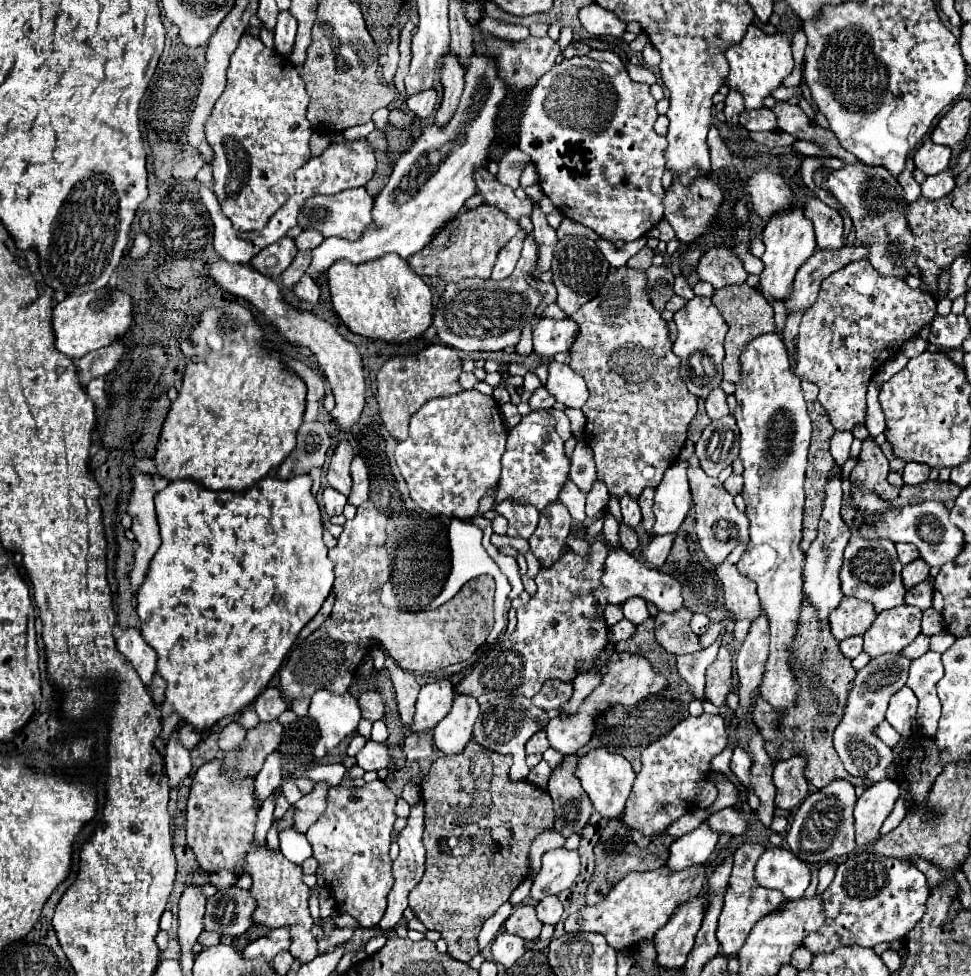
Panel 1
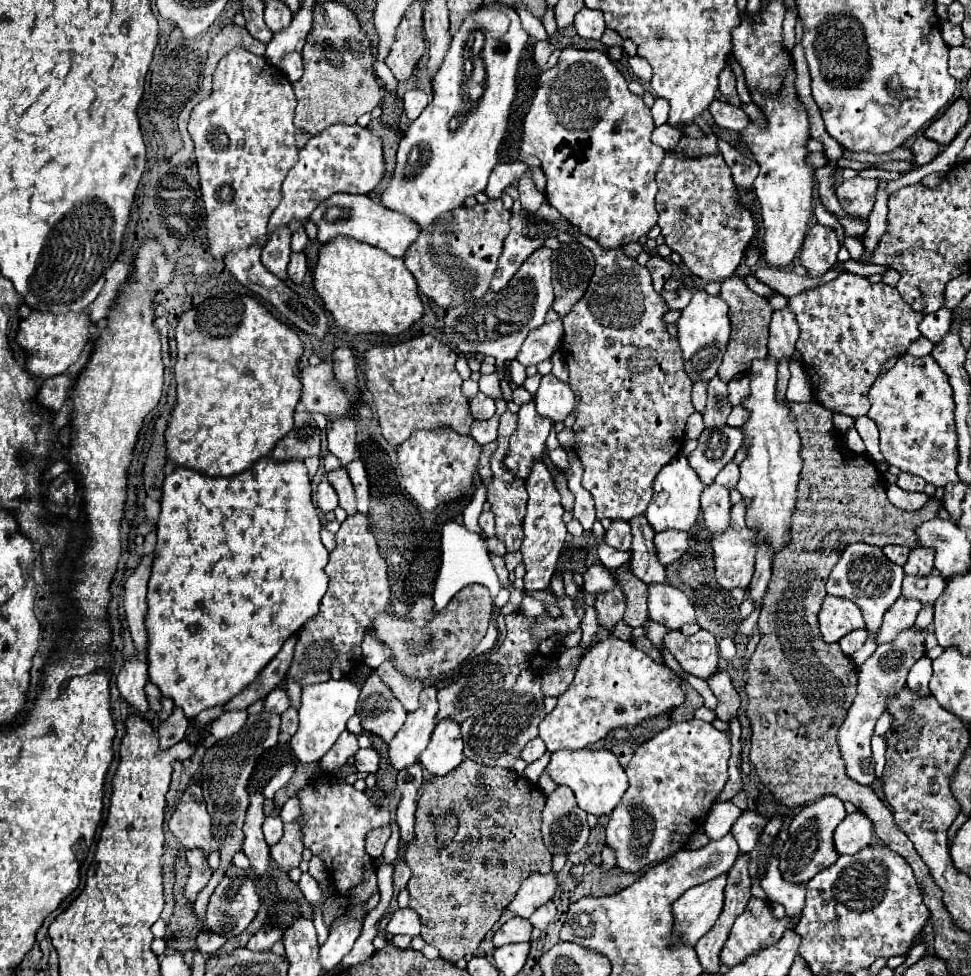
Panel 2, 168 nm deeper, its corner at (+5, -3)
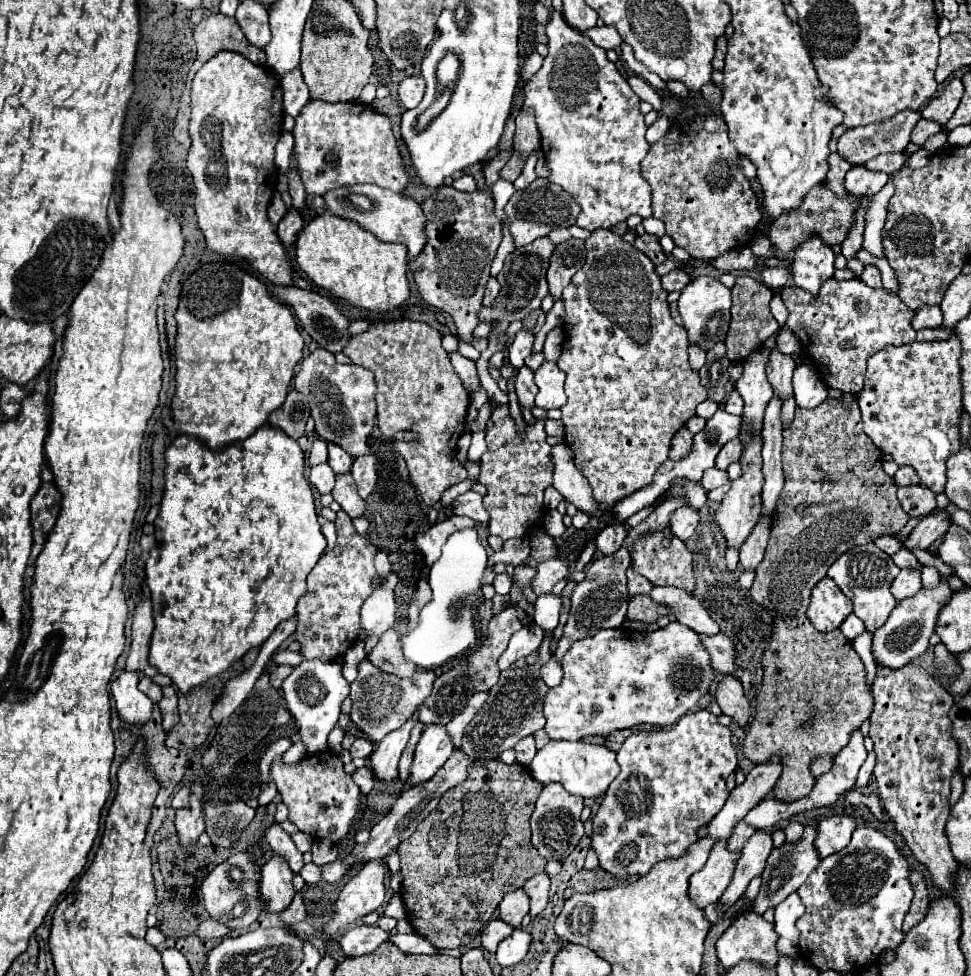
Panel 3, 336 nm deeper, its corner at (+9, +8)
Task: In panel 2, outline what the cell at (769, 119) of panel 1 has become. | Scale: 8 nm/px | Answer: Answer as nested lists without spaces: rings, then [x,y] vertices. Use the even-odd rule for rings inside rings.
[[[713,100],[711,104],[711,116],[715,120],[717,126],[721,128],[729,128],[729,130],[745,130],[749,126],[749,116],[737,108],[737,106],[731,106],[727,102],[721,102],[721,100]]]

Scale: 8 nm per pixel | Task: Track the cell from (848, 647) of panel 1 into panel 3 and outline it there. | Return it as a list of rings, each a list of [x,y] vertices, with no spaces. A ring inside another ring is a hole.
[[[851,615],[851,617],[847,617],[847,619],[845,619],[845,623],[843,623],[839,629],[841,629],[841,633],[843,633],[849,641],[853,641],[857,635],[861,635],[861,633],[865,631],[865,625],[861,623],[861,619],[859,619],[859,617]]]

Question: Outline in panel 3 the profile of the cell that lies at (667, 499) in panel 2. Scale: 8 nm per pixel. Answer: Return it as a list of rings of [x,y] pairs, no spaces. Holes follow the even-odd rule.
[[[677,483],[673,485],[667,493],[667,497],[675,497],[675,495],[683,495],[689,503],[689,507],[703,507],[707,503],[707,491],[701,487],[701,483]]]

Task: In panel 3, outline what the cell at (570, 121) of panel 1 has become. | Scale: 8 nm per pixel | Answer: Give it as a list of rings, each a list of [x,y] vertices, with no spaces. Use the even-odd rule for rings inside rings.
[[[553,11],[545,33],[549,37],[549,55],[545,57],[543,67],[525,83],[523,105],[535,111],[543,153],[551,167],[549,181],[561,185],[581,205],[577,225],[583,229],[609,229],[611,225],[625,221],[629,215],[651,217],[651,187],[639,169],[639,163],[649,151],[639,97],[621,77],[615,63],[605,57],[605,49],[597,47],[583,33],[571,29],[559,11]]]

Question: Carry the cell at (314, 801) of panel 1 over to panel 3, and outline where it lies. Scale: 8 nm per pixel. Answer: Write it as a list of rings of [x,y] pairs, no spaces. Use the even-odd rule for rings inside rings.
[[[273,855],[273,859],[261,867],[259,891],[261,891],[261,899],[267,905],[267,911],[281,913],[291,905],[295,895],[291,879],[293,879],[293,871],[279,855]]]

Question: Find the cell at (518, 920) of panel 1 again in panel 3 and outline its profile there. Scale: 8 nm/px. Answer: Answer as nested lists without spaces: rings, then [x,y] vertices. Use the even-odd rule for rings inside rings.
[[[495,919],[495,921],[489,921],[489,925],[485,927],[485,931],[481,933],[481,943],[483,943],[483,949],[487,953],[495,953],[497,951],[497,945],[499,941],[503,941],[505,937],[509,937],[513,933],[513,929],[501,921],[501,919]]]

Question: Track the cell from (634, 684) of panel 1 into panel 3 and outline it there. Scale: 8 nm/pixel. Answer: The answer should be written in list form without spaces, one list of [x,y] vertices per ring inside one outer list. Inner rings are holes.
[[[679,621],[669,623],[663,629],[645,635],[633,629],[603,629],[593,637],[579,639],[561,659],[563,663],[563,681],[561,685],[547,691],[545,697],[545,733],[551,739],[569,739],[579,741],[587,735],[611,735],[619,729],[633,729],[637,725],[667,727],[677,723],[687,711],[691,711],[699,699],[709,693],[711,683],[715,681],[715,671],[711,669],[709,653],[705,651],[699,635]]]

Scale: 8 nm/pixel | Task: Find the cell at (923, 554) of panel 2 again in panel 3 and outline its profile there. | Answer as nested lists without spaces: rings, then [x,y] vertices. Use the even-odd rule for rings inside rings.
[[[935,509],[933,513],[925,515],[917,527],[911,531],[909,539],[905,541],[907,549],[919,547],[919,549],[929,549],[937,539],[941,539],[947,531],[947,527],[951,527],[951,517],[947,515],[945,509]]]

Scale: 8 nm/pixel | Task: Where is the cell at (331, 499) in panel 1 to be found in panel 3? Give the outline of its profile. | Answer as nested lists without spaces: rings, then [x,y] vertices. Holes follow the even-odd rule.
[[[321,463],[311,467],[309,471],[309,479],[313,483],[313,487],[323,495],[323,493],[331,493],[333,485],[335,485],[335,473],[331,471],[329,463]]]

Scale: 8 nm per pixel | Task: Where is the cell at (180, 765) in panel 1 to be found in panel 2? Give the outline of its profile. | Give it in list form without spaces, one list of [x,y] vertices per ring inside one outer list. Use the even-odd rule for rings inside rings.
[[[175,708],[173,714],[159,726],[159,746],[161,748],[171,748],[175,746],[179,740],[185,738],[185,732],[189,728],[189,720],[183,714],[183,710]]]

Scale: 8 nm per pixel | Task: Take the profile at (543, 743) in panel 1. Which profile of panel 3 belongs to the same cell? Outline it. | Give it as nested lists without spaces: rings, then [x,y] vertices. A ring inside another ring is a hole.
[[[533,735],[521,739],[521,741],[515,745],[515,751],[517,751],[517,763],[523,765],[523,767],[529,767],[529,763],[533,761],[533,757],[535,757],[535,753],[537,753]]]

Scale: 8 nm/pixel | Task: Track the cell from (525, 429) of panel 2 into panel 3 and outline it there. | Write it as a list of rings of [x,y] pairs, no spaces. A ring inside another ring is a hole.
[[[521,367],[517,371],[517,377],[515,377],[515,393],[519,397],[519,403],[527,409],[533,407],[533,401],[535,401],[535,395],[537,395],[537,385],[533,381],[533,371],[529,367]]]

